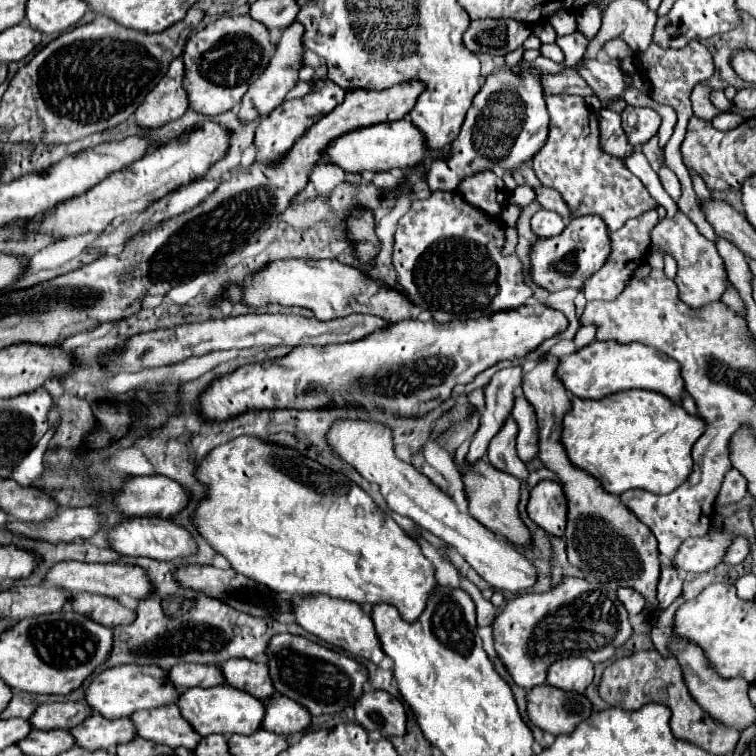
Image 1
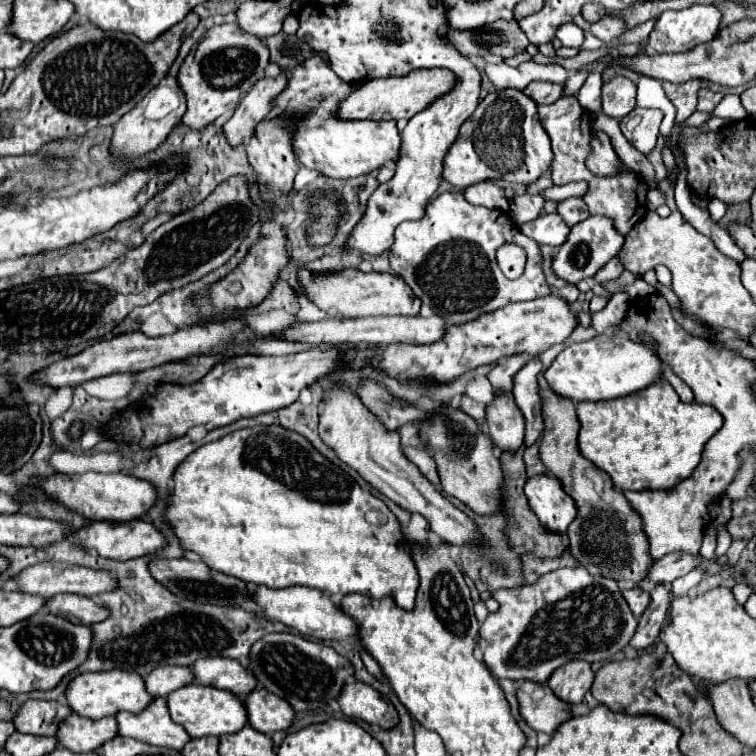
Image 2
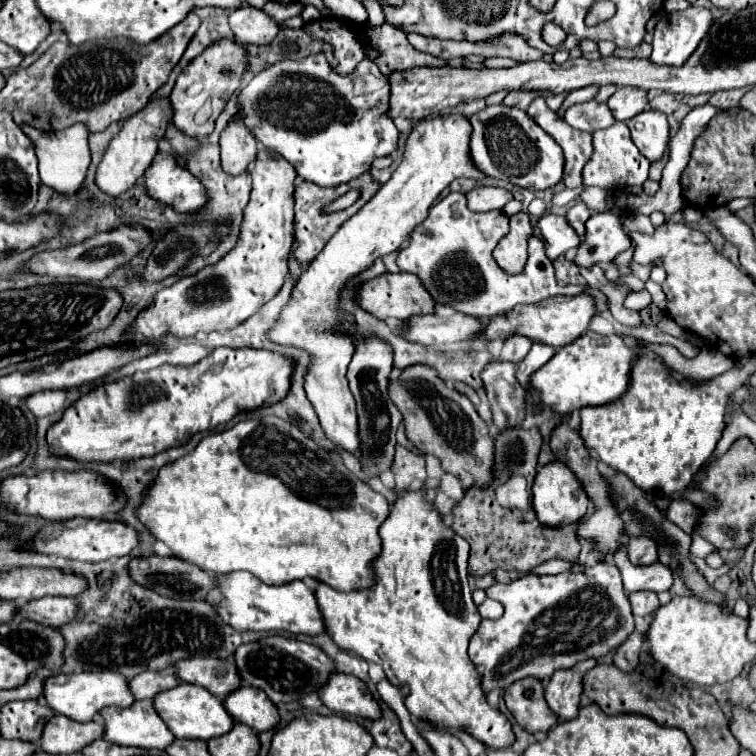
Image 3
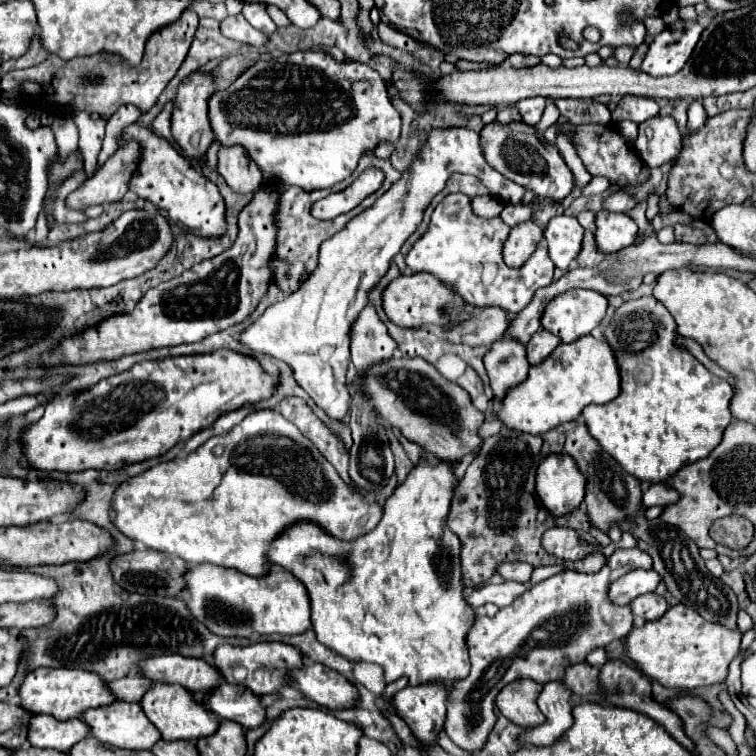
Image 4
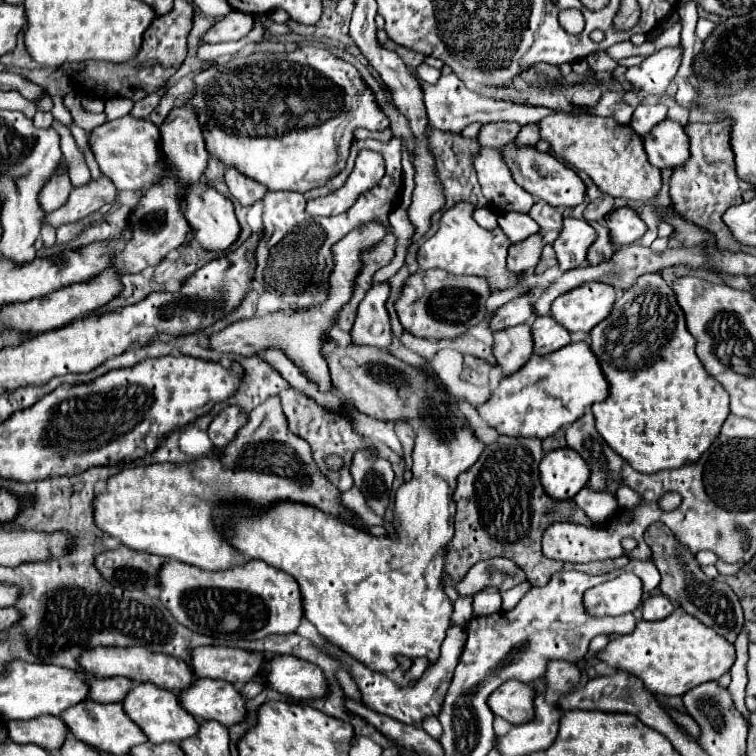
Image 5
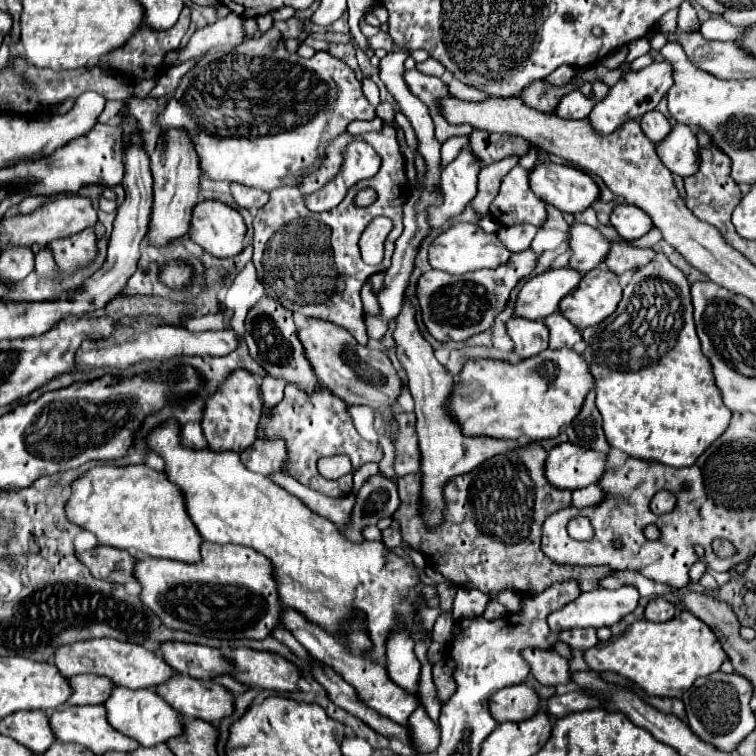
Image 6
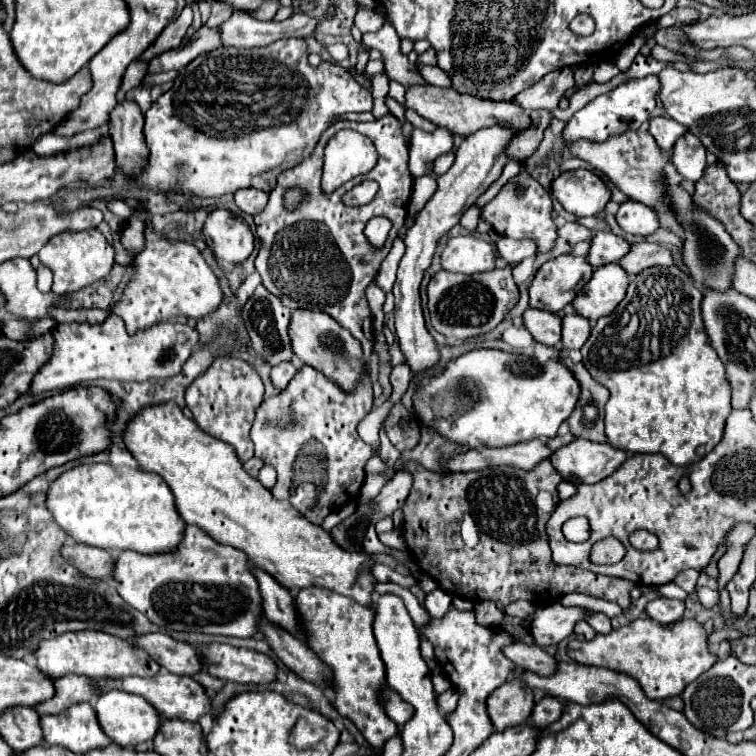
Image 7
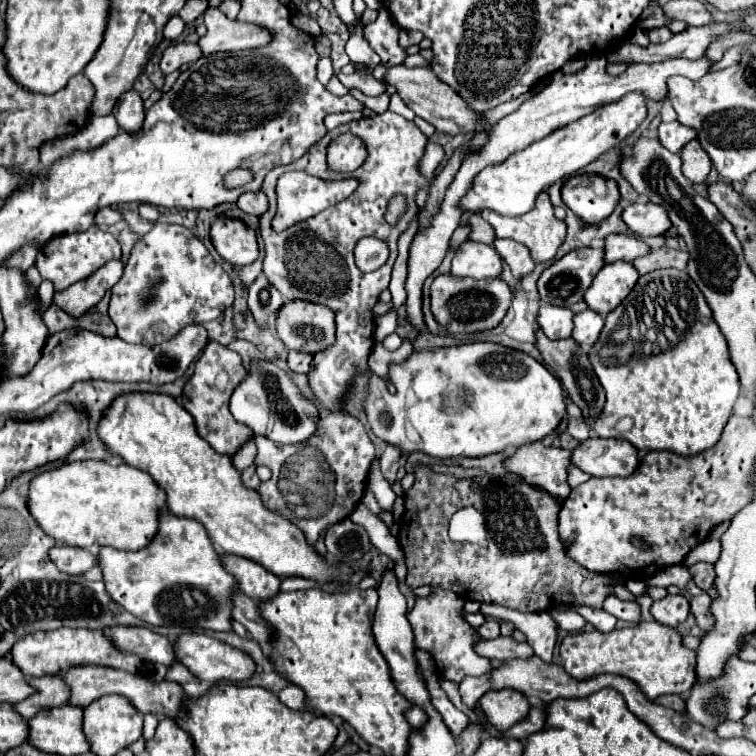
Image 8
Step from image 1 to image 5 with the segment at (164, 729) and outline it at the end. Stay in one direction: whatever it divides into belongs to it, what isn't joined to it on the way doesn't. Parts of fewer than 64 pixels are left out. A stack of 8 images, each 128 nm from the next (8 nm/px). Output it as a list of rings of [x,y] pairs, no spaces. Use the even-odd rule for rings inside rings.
[[[84,700],[84,704],[76,704],[72,708],[68,708],[68,712],[64,712],[64,716],[60,716],[70,732],[90,744],[92,748],[104,750],[104,752],[112,752],[112,754],[128,754],[134,746],[148,742],[146,734],[138,728],[138,724],[134,724],[134,720],[124,712],[122,704],[100,704],[94,700]]]

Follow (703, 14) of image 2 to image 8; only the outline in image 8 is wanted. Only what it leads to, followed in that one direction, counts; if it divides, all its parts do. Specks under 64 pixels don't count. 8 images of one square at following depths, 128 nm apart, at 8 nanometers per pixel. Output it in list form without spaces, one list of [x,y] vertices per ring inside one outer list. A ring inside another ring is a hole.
[[[628,92],[620,100],[608,102],[600,108],[596,108],[592,114],[586,114],[584,118],[578,118],[576,122],[558,128],[556,132],[548,134],[546,138],[530,144],[528,148],[512,154],[504,164],[484,168],[474,180],[472,190],[468,196],[464,196],[462,210],[474,210],[482,212],[484,208],[496,210],[504,216],[516,216],[524,214],[532,208],[532,202],[536,200],[538,192],[542,192],[546,186],[554,184],[556,180],[570,176],[584,168],[586,164],[594,162],[600,154],[608,152],[610,148],[618,146],[628,134],[632,134],[646,118],[646,96],[642,92]]]

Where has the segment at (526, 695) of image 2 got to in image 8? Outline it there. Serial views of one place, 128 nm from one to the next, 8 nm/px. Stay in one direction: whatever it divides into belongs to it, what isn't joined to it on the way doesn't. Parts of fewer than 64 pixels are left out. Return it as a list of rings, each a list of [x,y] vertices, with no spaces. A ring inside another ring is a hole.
[[[502,688],[502,690],[488,690],[480,698],[480,708],[484,710],[488,722],[494,728],[506,732],[528,716],[530,702],[522,692],[516,692],[514,688]]]

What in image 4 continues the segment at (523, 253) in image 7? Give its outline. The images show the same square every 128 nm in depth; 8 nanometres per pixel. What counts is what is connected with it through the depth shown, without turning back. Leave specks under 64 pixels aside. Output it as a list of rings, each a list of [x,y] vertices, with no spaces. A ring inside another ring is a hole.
[[[506,204],[500,218],[510,224],[510,226],[516,226],[520,222],[526,222],[530,220],[530,214],[532,214],[532,206],[530,204]]]

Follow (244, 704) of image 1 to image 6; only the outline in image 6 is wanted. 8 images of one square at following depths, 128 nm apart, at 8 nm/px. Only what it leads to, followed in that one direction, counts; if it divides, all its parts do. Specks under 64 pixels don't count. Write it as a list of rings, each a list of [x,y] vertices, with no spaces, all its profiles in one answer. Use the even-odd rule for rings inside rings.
[[[114,688],[110,700],[106,700],[106,710],[108,710],[108,722],[120,730],[126,736],[136,738],[142,746],[156,746],[160,742],[166,742],[174,736],[180,736],[184,732],[180,714],[172,710],[170,704],[162,700],[162,696],[154,688]]]

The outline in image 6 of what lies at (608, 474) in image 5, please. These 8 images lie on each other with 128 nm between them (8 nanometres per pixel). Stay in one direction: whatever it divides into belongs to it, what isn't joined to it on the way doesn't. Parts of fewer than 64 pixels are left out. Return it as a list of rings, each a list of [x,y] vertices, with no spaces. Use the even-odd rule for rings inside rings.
[[[594,392],[588,394],[580,414],[566,428],[566,434],[572,444],[580,444],[584,448],[590,448],[590,450],[596,450],[596,452],[602,452],[608,456],[610,446],[608,446],[604,432],[602,432],[602,416],[594,404],[594,396],[596,396]]]

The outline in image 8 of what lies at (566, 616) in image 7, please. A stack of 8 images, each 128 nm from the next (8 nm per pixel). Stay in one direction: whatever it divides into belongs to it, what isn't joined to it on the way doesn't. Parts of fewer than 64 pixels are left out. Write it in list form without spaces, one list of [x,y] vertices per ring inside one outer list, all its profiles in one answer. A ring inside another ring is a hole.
[[[482,603],[480,611],[486,617],[511,621],[520,632],[524,632],[528,644],[534,648],[538,658],[552,660],[552,652],[558,640],[558,624],[548,612],[520,612],[493,603]]]

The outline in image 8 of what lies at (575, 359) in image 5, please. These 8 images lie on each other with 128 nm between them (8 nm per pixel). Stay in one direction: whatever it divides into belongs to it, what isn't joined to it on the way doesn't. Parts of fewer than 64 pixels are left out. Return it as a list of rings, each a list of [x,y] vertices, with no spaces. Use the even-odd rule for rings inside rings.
[[[474,342],[434,352],[414,352],[404,364],[390,366],[390,382],[396,386],[396,394],[390,394],[386,382],[378,376],[370,382],[366,414],[374,434],[400,450],[422,450],[442,460],[456,456],[488,456],[504,452],[506,448],[518,448],[542,440],[556,432],[558,424],[566,416],[566,400],[560,380],[532,356],[492,342]],[[382,412],[392,412],[392,424],[380,420]]]

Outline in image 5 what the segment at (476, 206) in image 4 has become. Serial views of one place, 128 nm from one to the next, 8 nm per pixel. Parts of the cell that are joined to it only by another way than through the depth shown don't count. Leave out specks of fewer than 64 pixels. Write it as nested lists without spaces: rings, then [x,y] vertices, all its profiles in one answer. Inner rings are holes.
[[[484,206],[484,208],[474,210],[474,220],[484,228],[496,228],[498,226],[496,218],[498,218],[498,212],[492,206]]]

